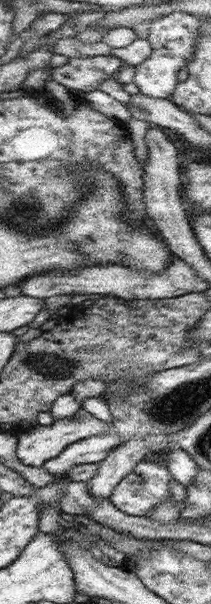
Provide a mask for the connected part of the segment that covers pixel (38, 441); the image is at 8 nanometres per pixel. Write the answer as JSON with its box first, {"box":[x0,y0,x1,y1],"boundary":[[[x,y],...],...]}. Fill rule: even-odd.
{"box":[17,409,112,467],"boundary":[[[81,409],[71,416],[54,419],[53,424],[49,426],[43,426],[37,423],[35,427],[21,431],[18,434],[17,456],[23,464],[28,464],[33,467],[42,466],[46,460],[61,454],[69,444],[112,431],[111,423],[99,420],[99,418],[96,418],[93,414]]]}

